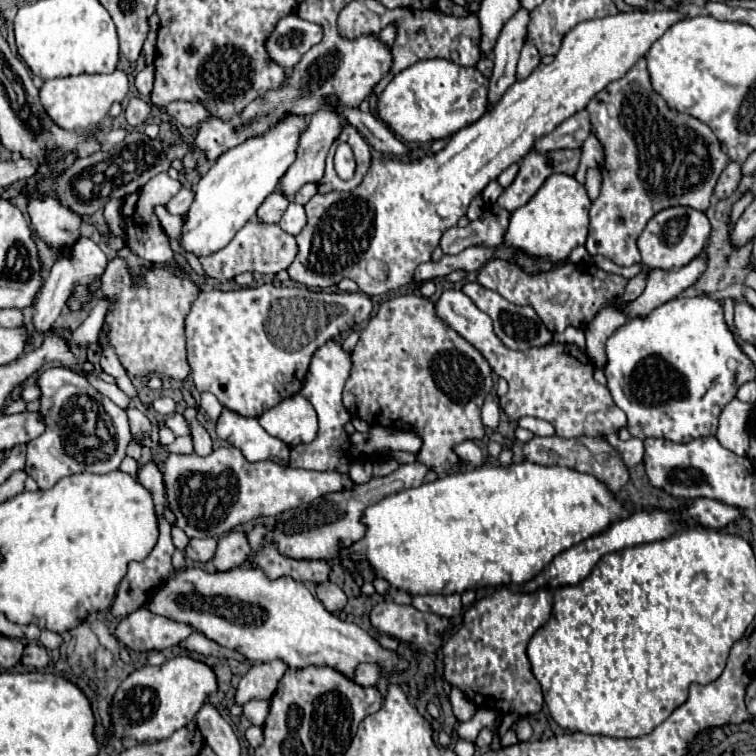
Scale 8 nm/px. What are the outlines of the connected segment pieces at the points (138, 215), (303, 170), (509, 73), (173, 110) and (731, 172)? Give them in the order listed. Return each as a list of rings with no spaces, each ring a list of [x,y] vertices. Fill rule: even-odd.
[[[165,172],[157,174],[155,178],[151,178],[143,188],[139,188],[135,194],[127,196],[123,202],[123,218],[127,224],[127,246],[141,256],[145,262],[169,262],[173,260],[173,252],[169,248],[169,242],[165,238],[165,232],[157,220],[157,216],[153,214],[155,204],[167,204],[169,198],[173,198],[177,192],[181,190],[181,184],[177,180],[171,180]]]
[[[325,110],[313,114],[311,118],[307,118],[307,122],[309,122],[309,126],[305,128],[305,134],[301,134],[299,144],[297,144],[297,158],[289,166],[289,170],[283,174],[283,178],[277,186],[277,190],[281,194],[285,194],[285,198],[289,198],[289,200],[293,200],[297,190],[301,190],[301,186],[305,186],[307,182],[319,182],[321,180],[323,170],[325,170],[325,156],[327,156],[333,140],[337,138],[341,126],[345,124],[345,120],[341,116],[337,116],[333,112],[325,112]]]
[[[519,8],[517,14],[513,14],[513,18],[501,30],[501,36],[493,48],[495,66],[493,66],[493,76],[489,80],[487,110],[491,110],[505,94],[505,90],[515,82],[515,68],[517,68],[519,52],[525,44],[527,24],[529,24],[529,12],[525,8]]]
[[[171,102],[167,112],[177,124],[183,126],[197,126],[209,118],[209,110],[205,110],[201,102]]]
[[[729,162],[727,168],[721,172],[721,176],[719,176],[719,180],[717,180],[715,196],[717,196],[719,200],[729,198],[729,196],[735,192],[739,180],[741,180],[741,164],[739,164],[739,162]]]

